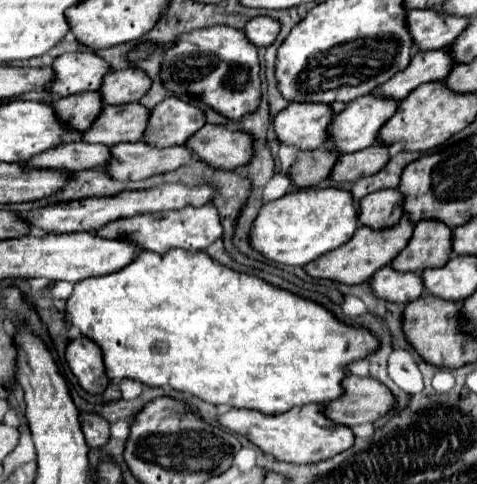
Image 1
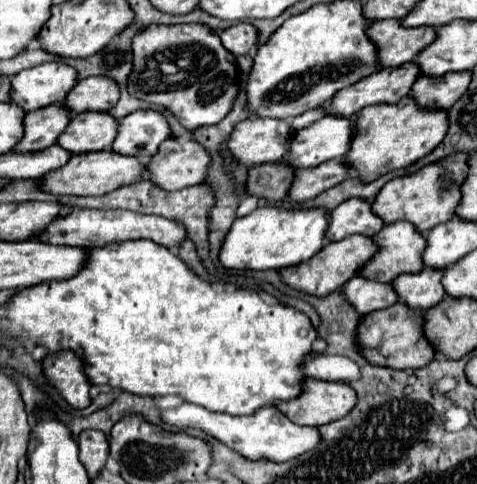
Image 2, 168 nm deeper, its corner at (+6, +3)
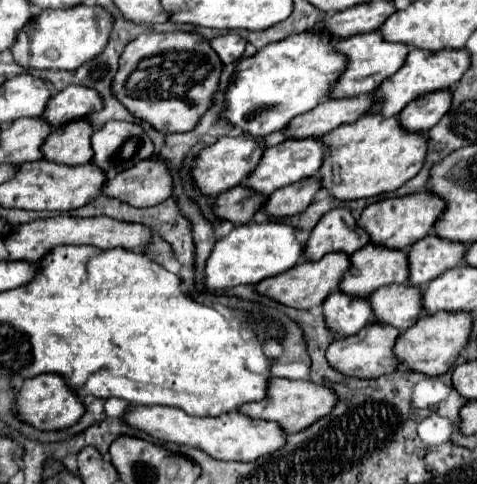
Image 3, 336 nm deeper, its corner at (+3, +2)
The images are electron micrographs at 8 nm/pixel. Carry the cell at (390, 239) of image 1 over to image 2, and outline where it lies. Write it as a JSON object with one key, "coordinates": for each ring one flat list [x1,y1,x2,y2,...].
{"coordinates":[[350,235,342,241,332,241,328,245,324,245,324,249,320,249,320,253,316,253,316,257,312,257,312,261,304,261,304,265,292,265,288,269,280,269,280,279,282,283,304,291,308,295,316,295,316,297,326,297,332,291,340,289,348,279,352,279,358,269,376,253,376,245,372,245,370,237,364,235]]}

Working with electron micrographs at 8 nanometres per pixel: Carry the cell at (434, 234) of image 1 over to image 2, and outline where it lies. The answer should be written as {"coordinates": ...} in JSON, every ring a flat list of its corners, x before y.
{"coordinates":[[398,221,398,223,392,223,392,225,384,225,380,229,380,233,376,233,372,237,372,241,378,247,378,251,358,271,360,277,374,279,374,281,380,281,380,283,390,283,394,277,398,277,402,273,418,273,418,271,424,269,422,259,420,259,424,247,426,247,424,235,420,235,408,221]]}

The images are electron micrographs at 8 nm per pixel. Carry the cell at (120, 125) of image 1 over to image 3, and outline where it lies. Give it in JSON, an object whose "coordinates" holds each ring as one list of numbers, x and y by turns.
{"coordinates":[[79,118,75,122,55,128,47,136,47,142,41,148,45,160,57,162,57,164,69,164,69,166,91,162,93,160,93,148,91,148,93,132,95,132,93,124,85,118]]}

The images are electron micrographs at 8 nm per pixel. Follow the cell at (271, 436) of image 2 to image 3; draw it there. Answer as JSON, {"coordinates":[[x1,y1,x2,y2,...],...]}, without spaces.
{"coordinates":[[131,406,125,412,125,422,139,430,145,430,147,434,151,434,159,440,197,446,219,460,253,462,261,456,269,456,269,454,281,450,287,442,287,434,277,422,251,418,247,414,239,414,239,410,233,410,231,414,221,414,219,418,195,418,195,416,185,414,179,408]]}

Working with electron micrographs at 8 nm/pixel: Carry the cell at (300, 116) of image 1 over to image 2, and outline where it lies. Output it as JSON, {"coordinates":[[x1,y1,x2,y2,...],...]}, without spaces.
{"coordinates":[[248,117,238,123,228,139,232,159,244,167,280,161,290,151,292,129,278,119]]}

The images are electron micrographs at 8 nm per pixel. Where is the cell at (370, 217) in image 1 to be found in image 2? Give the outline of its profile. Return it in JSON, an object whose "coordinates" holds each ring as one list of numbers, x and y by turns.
{"coordinates":[[352,197,340,203,334,211,330,211,330,217,332,217,332,225,328,225,328,241,344,239,354,233,372,237,384,225,380,217,372,213,370,203,366,203,360,197]]}

